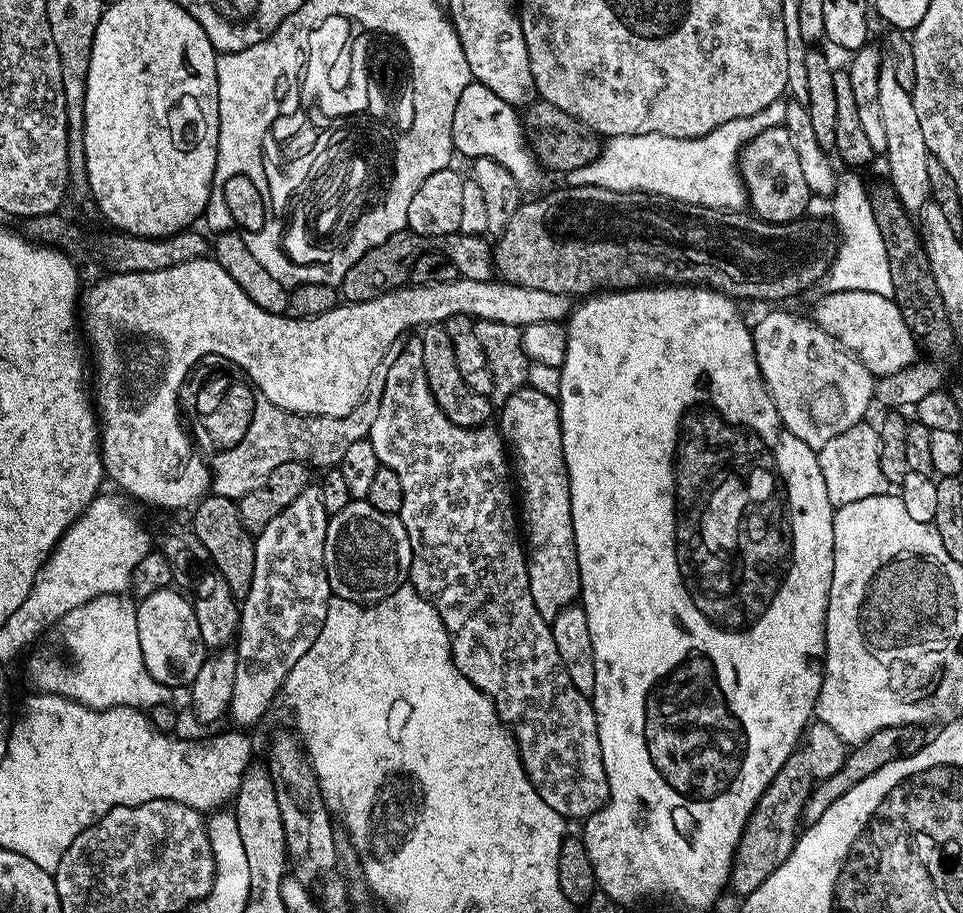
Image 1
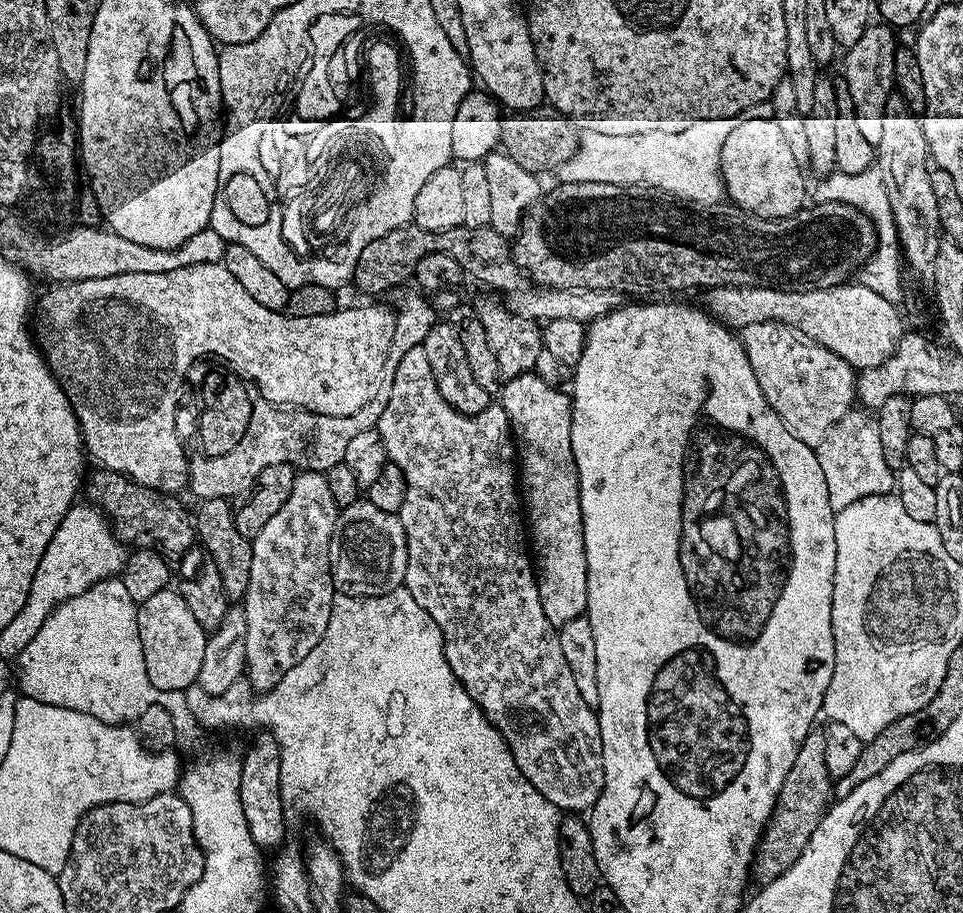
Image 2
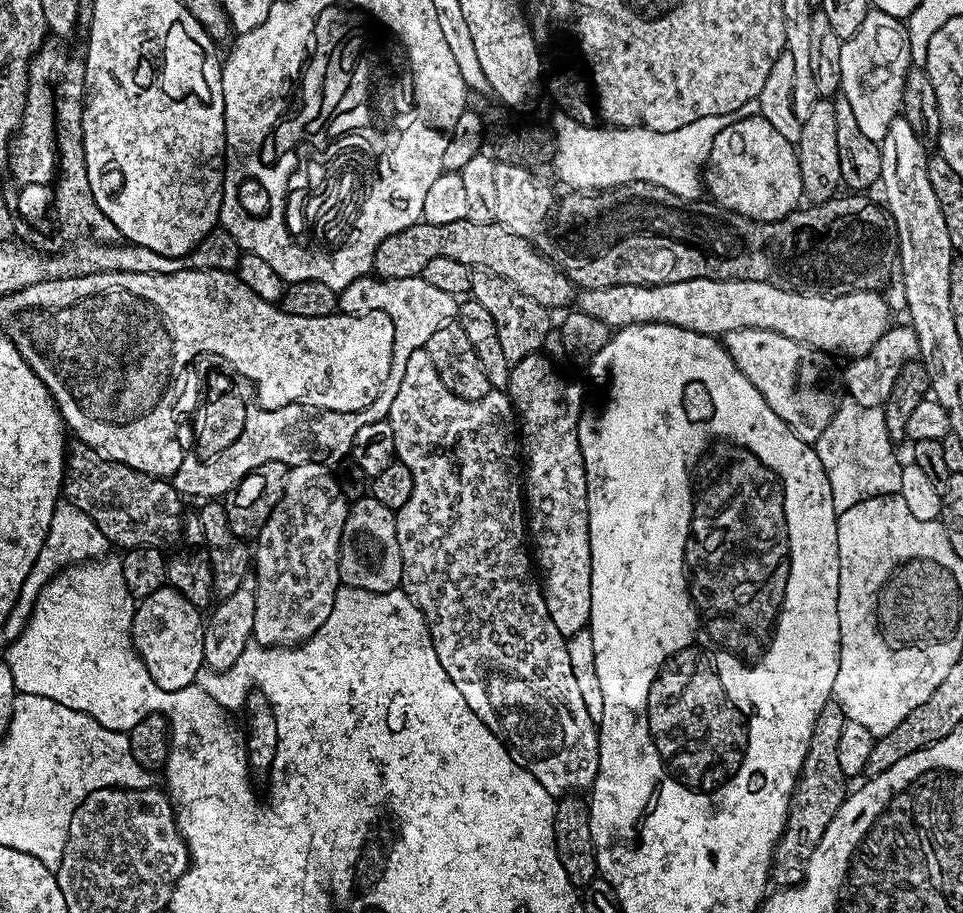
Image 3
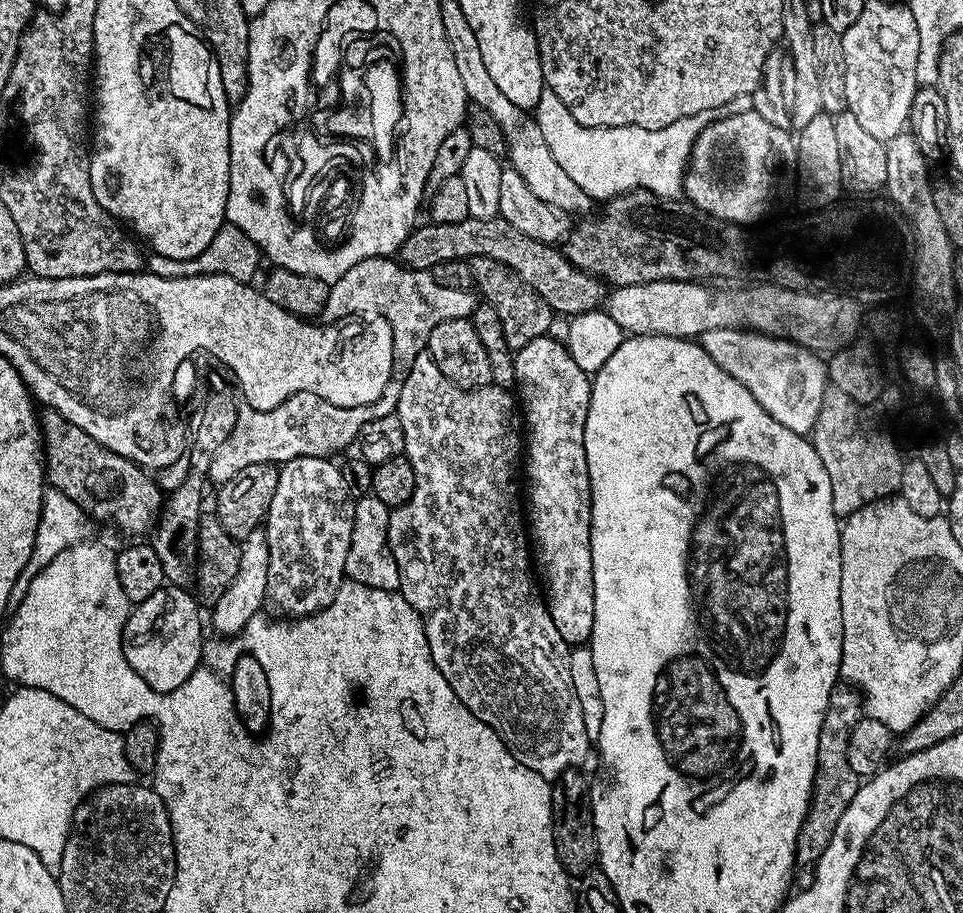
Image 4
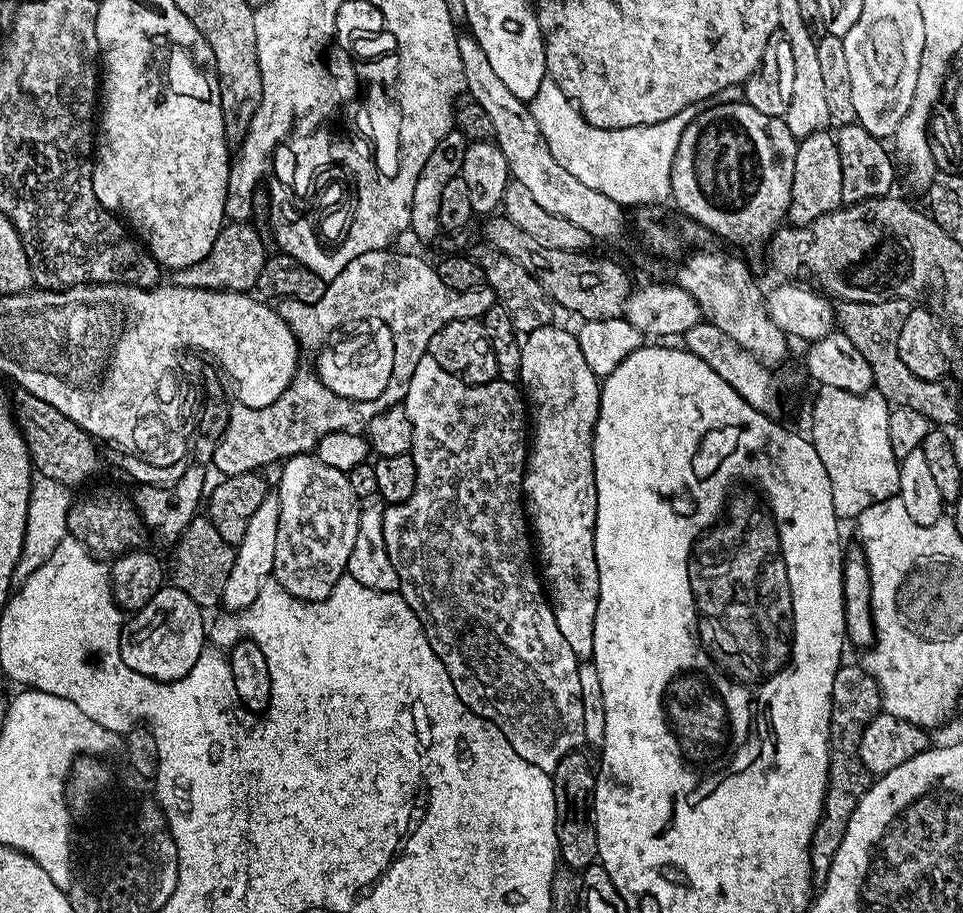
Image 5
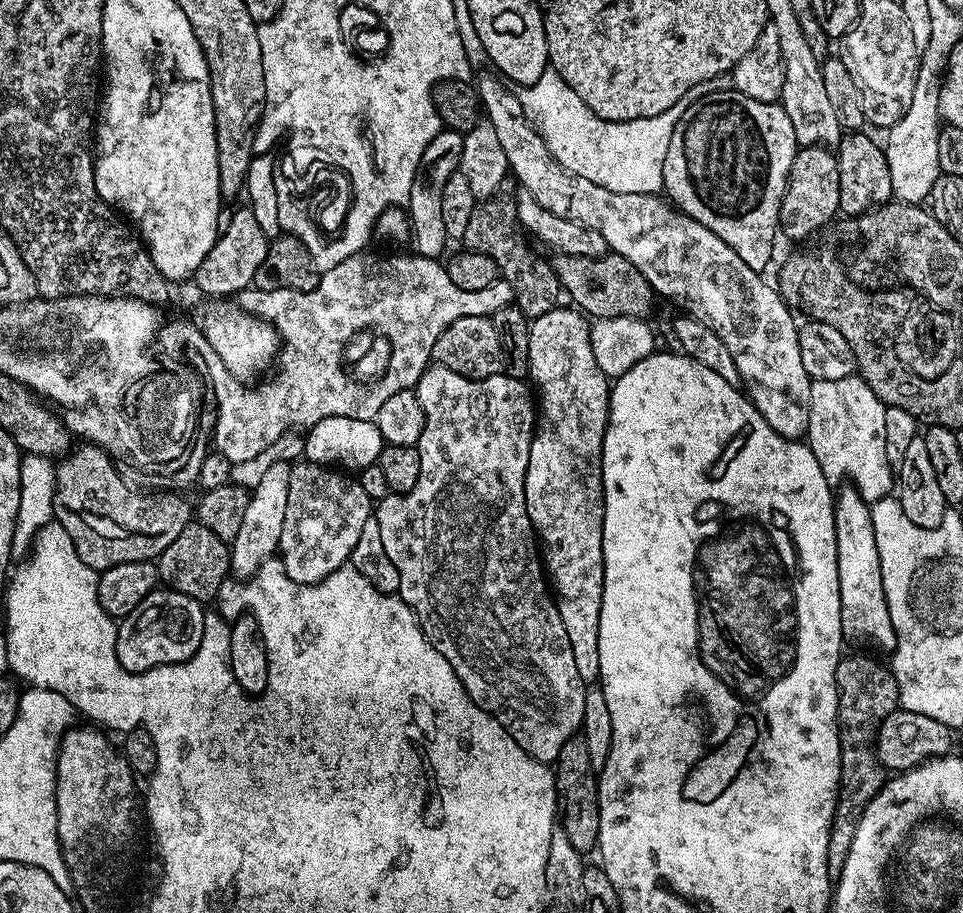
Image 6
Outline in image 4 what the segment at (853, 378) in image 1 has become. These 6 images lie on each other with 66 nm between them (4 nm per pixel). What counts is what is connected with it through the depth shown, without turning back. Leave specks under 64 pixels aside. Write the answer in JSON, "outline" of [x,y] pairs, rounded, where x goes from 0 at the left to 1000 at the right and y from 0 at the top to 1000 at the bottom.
{"outline":[[[747,359],[733,361],[733,366],[725,369],[729,383],[733,383],[744,393],[746,401],[758,410],[758,414],[766,414],[779,432],[804,458],[804,462],[812,462],[816,471],[825,471],[825,475],[838,479],[849,462],[849,449],[854,449],[854,436],[862,428],[859,398],[844,382],[834,381],[822,372],[794,368],[791,364],[783,364],[772,359]]]}

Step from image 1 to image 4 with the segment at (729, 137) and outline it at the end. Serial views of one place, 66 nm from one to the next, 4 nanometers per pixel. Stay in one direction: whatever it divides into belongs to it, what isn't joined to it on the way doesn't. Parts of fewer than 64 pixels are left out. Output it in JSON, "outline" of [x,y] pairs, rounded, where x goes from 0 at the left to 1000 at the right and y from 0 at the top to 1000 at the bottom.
{"outline":[[[568,99],[563,103],[563,107],[557,111],[555,126],[557,136],[563,142],[563,151],[567,151],[567,160],[575,177],[579,177],[579,182],[584,182],[584,186],[588,186],[588,191],[592,191],[592,195],[596,195],[596,199],[600,199],[600,204],[604,204],[604,208],[609,208],[609,212],[619,221],[630,221],[648,210],[661,208],[678,210],[679,214],[693,219],[707,218],[710,215],[710,188],[714,185],[721,156],[727,143],[741,130],[740,124],[726,123],[717,125],[717,129],[704,129],[704,134],[696,134],[696,138],[683,142],[610,140],[596,130],[590,117],[584,112],[584,107],[579,107],[579,103]]]}

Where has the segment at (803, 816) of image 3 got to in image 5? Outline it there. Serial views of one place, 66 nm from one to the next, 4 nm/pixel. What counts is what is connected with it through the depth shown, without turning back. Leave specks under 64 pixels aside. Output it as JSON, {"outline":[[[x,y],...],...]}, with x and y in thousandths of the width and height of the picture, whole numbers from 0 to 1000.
{"outline":[[[873,726],[871,734],[866,738],[864,757],[864,785],[860,809],[860,864],[856,875],[856,890],[852,893],[841,927],[844,961],[859,961],[866,935],[870,935],[870,927],[874,927],[876,921],[883,892],[887,892],[891,878],[901,869],[901,862],[908,858],[899,839],[895,839],[893,809],[898,792],[911,783],[915,775],[914,754],[910,749],[910,744],[892,726]]]}

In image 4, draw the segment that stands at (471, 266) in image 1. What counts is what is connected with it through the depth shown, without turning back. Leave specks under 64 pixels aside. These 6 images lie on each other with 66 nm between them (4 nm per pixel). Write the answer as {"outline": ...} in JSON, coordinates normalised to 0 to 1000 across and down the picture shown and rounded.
{"outline":[[[487,237],[470,245],[437,244],[427,256],[413,277],[413,284],[422,294],[448,296],[455,287],[468,285],[491,285],[493,280],[513,283],[542,304],[571,336],[574,343],[593,348],[605,342],[618,342],[628,332],[629,311],[622,302],[614,302],[589,285],[580,271],[564,267],[547,256],[542,256],[530,243],[518,237],[502,241]]]}

